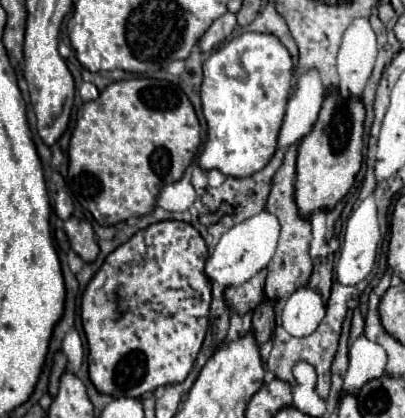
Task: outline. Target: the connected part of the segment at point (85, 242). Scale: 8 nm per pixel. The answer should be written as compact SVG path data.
M71 216L65 222L65 232L69 236L71 248L83 258L83 262L95 262L95 258L99 256L99 246L95 242L95 232L91 224Z

